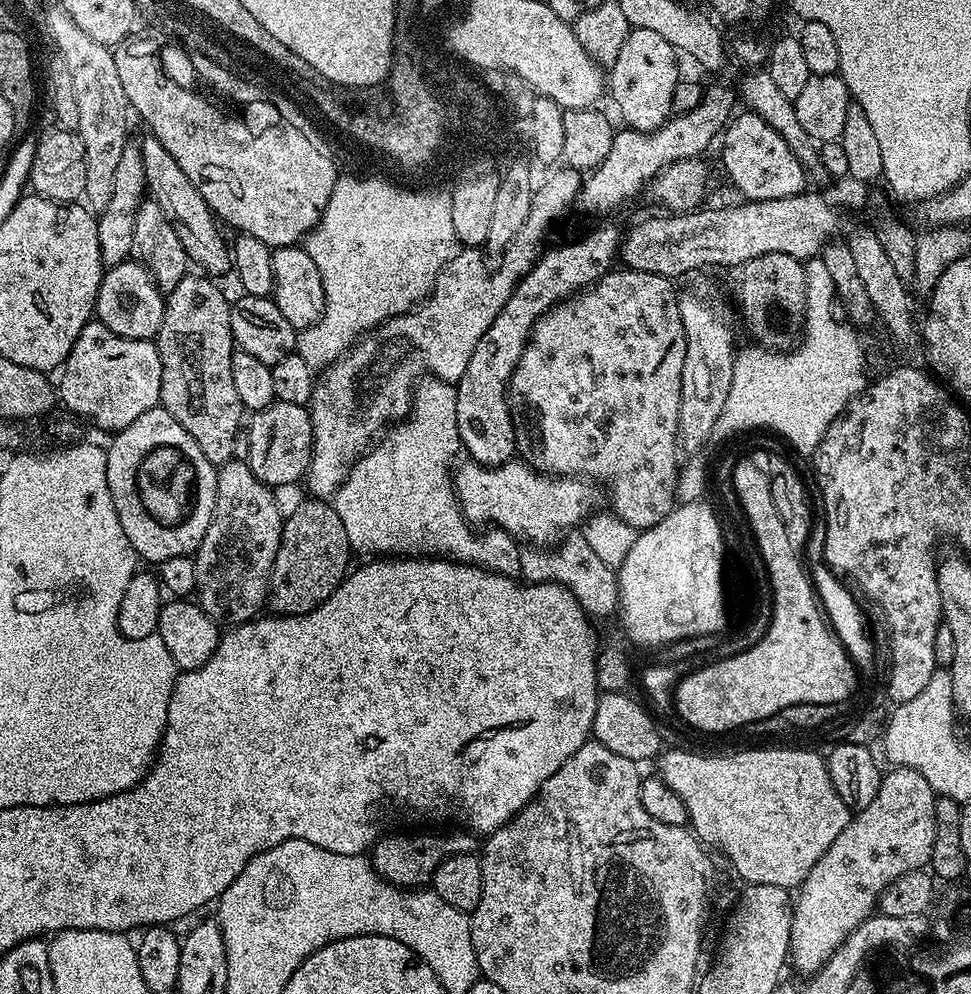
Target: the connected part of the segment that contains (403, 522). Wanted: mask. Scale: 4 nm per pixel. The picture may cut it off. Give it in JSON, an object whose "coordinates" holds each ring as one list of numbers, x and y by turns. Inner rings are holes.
{"coordinates":[[435,378,421,379,419,383,417,383,414,389,414,395,412,396,410,418,405,418,399,421,399,423,397,423,395,426,389,427,387,431,385,431,383,435,381,435,379,439,377,439,375,443,373,443,371,447,369,447,368,451,363,453,363,455,361,455,359,459,357,459,356,463,353,464,352,468,349,470,348,477,346,477,346,479,344,480,344,483,341,484,340,487,337,488,334,493,334,507,336,509,336,513,338,514,338,518,342,518,342,526,346,529,346,538,348,539,349,549,351,549,353,553,372,552,368,554,396,554,396,553,412,554,412,553,415,553,415,552,412,552,415,550,415,548,421,548,421,550,424,551,421,553,424,553,424,554,439,554,441,557,454,560,460,564,477,564,477,566,479,566,480,568,487,568,489,572,498,572,502,576,511,576,513,578,519,577,520,576,520,554,521,554,522,548,521,548,521,545,519,546,516,545,516,544,519,544,517,537,513,536,511,532,506,532,504,531,503,528,497,528,495,526,489,527,487,530,484,530,484,531,489,531,489,532,484,532,481,534,481,536,475,536,475,534,472,533,472,531,474,531,473,525,469,523,469,521,464,519,464,513,460,511,460,502,456,498,456,490,454,487,454,459,452,460,452,455,454,455,456,451,459,453,461,451,461,448,462,448,462,445,460,443,460,435,458,434,458,402,456,401,455,387,453,387,453,385,449,383,449,381,447,380,438,380]]}

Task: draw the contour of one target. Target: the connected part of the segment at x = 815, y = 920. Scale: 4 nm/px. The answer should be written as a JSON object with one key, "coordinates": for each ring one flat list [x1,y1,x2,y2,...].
{"coordinates":[[896,766,888,771,880,777,874,802,849,819,798,889,800,897,795,897,792,909,790,962,800,972,819,971,850,933,877,911,880,895,894,878,931,861,937,795,918,770]]}

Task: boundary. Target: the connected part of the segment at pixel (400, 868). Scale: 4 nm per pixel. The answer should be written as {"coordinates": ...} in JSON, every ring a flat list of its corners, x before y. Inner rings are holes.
{"coordinates":[[456,831,460,832,448,832,445,836,431,836,428,832,420,832,417,836,385,834,370,849,372,868,383,880,396,885,398,888,419,889,431,881,434,870,447,856,477,851,478,840,471,831]]}

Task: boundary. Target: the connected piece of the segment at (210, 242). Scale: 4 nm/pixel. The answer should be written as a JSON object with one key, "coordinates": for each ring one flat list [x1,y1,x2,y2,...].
{"coordinates":[[154,135,145,136,144,141,139,141,138,147,142,154,142,166,146,170,147,191,151,199,162,206,162,214,166,214,170,226,174,226,174,234,178,234,178,242,182,242,189,261,195,267,197,264,200,267,197,269,203,270,209,277,220,278,216,276,232,268,232,257,226,240,224,244,223,234,216,229,216,215,212,213,202,194,198,194,194,182,190,182,190,178,186,178,184,171,179,168,178,162,174,162,166,146,162,146,162,142,158,142]]}

